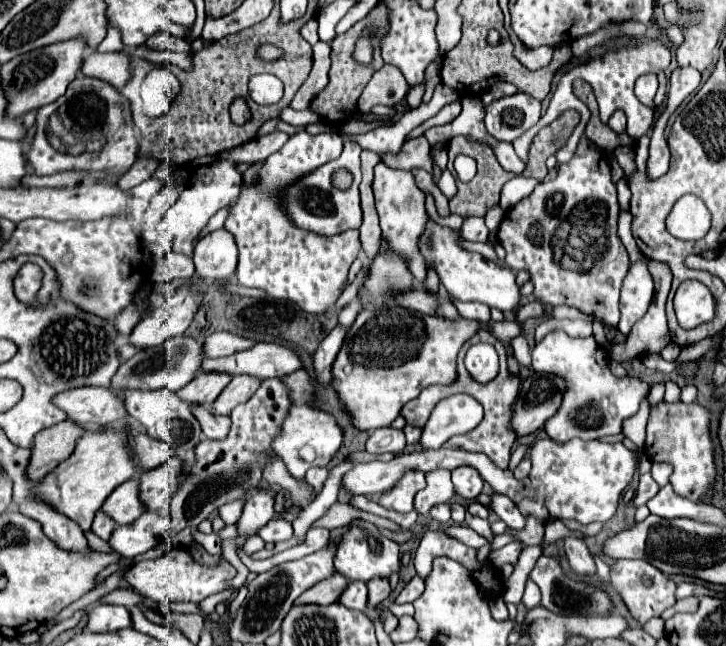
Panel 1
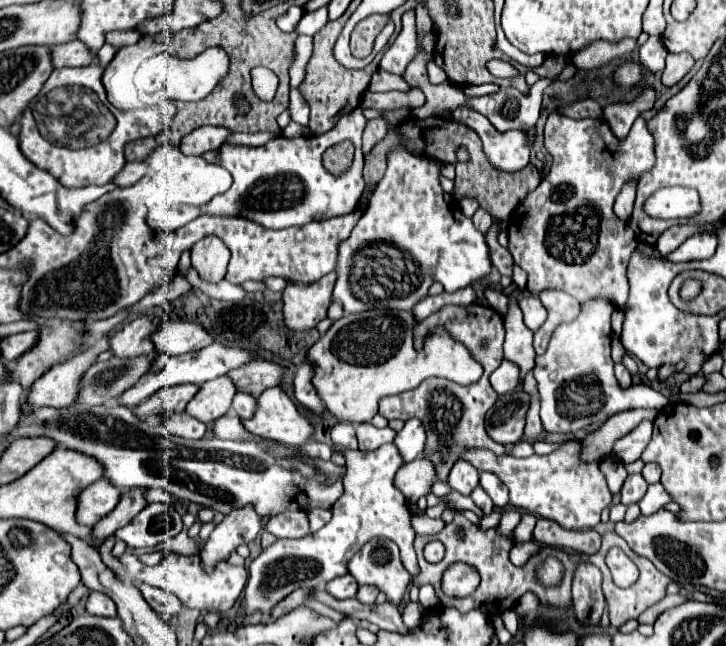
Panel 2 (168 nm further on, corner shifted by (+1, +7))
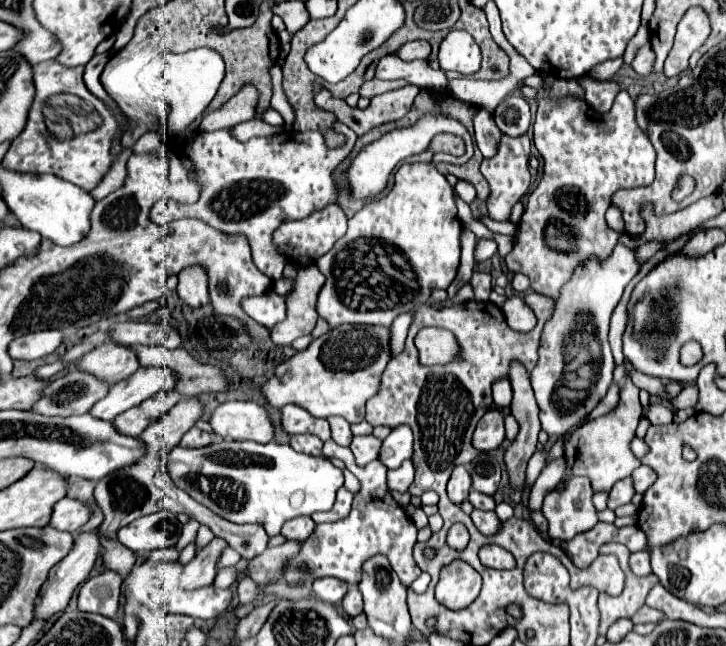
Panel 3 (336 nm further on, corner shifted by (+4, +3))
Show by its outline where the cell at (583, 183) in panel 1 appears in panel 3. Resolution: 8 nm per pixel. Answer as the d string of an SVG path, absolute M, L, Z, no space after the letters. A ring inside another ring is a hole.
M626 90L616 96L616 102L606 114L596 112L578 96L540 100L534 120L534 146L544 160L542 180L528 196L524 216L518 224L520 232L516 234L514 250L504 258L504 262L508 270L526 274L534 292L556 298L560 286L572 276L576 264L584 262L592 254L598 258L606 258L618 244L620 234L610 230L604 220L606 210L610 208L610 196L620 188L652 184L656 154L648 136L636 124L634 102Z

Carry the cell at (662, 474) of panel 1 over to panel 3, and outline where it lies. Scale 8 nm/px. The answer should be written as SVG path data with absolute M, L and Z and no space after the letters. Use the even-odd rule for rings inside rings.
M640 466L636 468L636 472L632 472L632 484L638 494L644 494L654 480L656 480L656 472L650 466Z

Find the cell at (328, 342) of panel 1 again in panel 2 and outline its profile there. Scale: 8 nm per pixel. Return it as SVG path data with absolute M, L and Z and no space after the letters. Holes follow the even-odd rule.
M305 360L299 366L299 370L295 374L295 380L293 380L293 384L295 384L295 398L297 398L299 404L309 408L311 412L321 414L325 410L325 406L323 406L315 386L311 386L311 374L313 374L313 366Z

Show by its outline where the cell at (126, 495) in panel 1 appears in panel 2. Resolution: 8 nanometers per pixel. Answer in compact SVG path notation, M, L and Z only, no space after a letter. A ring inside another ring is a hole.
M101 478L87 486L79 494L79 508L77 508L77 522L85 526L95 526L99 518L105 518L115 506L119 504L121 490L107 482L107 478Z

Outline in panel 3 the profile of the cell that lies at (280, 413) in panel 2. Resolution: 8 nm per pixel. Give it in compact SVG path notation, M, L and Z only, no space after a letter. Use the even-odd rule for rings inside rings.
M224 402L220 404L210 420L212 432L222 440L274 440L274 428L264 406L254 402Z

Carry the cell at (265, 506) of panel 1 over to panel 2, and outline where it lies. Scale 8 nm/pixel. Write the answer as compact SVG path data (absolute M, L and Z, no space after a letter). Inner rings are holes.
M243 506L233 510L223 518L223 522L211 532L209 540L203 544L201 560L209 572L215 562L227 558L239 544L249 544L261 532L261 518L255 508Z

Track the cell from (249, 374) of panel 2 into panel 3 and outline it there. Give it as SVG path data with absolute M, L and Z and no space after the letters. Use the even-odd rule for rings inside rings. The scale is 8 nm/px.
M130 346L136 352L140 368L166 368L178 374L180 382L174 386L182 396L198 396L204 392L226 392L228 380L214 368L196 362L184 350L168 350L164 346Z

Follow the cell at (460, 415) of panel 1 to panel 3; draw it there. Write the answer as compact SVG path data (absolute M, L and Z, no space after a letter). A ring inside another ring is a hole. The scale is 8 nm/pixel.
M396 426L382 442L380 460L386 468L398 468L404 460L412 456L412 430L410 426Z

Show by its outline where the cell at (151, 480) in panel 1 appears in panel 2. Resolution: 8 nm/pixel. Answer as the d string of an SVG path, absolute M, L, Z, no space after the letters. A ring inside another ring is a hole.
M131 488L125 490L121 494L121 502L117 504L117 508L105 516L103 520L99 520L93 526L93 534L99 542L103 542L107 536L115 534L115 530L123 528L127 522L131 522L143 508L147 506L147 502L143 502L143 488Z

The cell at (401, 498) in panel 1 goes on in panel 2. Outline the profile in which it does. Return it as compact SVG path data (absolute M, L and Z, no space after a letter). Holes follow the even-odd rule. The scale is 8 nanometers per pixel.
M385 444L379 450L371 450L371 452L361 452L361 450L345 450L335 446L335 450L341 450L345 454L347 460L347 474L343 478L343 486L345 486L345 494L333 504L331 512L333 518L329 524L325 524L321 530L317 530L311 536L305 538L287 538L287 540L277 540L275 544L271 544L269 548L265 548L249 566L249 580L245 586L245 594L243 594L243 602L245 602L245 616L251 616L253 612L261 612L263 620L261 624L267 624L271 618L271 610L287 596L291 594L295 588L317 588L317 586L325 586L329 580L347 574L347 562L353 558L355 552L359 552L363 548L365 542L369 542L373 536L385 536L389 540L393 540L399 550L401 550L401 562L403 566L409 570L411 576L415 576L419 572L417 566L417 558L415 558L415 550L413 550L413 540L415 540L415 532L411 528L411 510L409 504L403 496L403 492L395 486L395 474L399 470L399 466L403 466L403 456L399 454L395 444Z

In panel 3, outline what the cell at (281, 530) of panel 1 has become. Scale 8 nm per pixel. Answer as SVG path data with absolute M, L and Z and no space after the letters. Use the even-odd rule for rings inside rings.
M300 516L300 518L294 518L294 520L288 520L282 528L282 534L286 536L286 540L306 540L312 530L314 530L314 520L310 516Z

